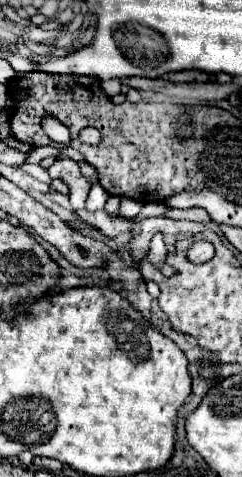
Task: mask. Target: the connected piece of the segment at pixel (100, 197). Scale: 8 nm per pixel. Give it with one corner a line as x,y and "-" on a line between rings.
94,184
92,190
90,190
90,198
88,198
86,208
88,208
88,210
100,210
100,208
106,204
108,198
110,198
110,194
108,194
100,184

